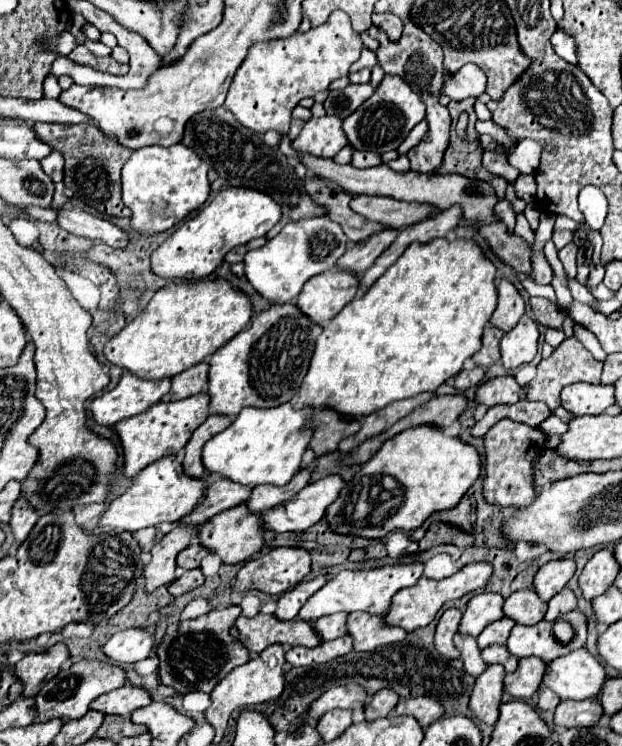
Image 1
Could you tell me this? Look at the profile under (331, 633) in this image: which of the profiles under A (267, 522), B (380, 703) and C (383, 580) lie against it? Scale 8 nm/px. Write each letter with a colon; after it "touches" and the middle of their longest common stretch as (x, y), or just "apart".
A: apart
B: apart
C: touches (330, 614)

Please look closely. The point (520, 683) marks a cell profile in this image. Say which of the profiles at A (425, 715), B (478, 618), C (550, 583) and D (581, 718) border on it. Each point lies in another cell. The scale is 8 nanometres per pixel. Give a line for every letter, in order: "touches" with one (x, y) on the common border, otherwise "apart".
A: apart
B: apart
C: apart
D: apart

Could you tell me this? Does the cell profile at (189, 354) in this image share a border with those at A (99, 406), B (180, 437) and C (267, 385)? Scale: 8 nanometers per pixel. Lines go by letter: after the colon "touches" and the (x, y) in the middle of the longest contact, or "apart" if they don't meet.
A: touches (145, 378)
B: apart
C: touches (232, 337)

